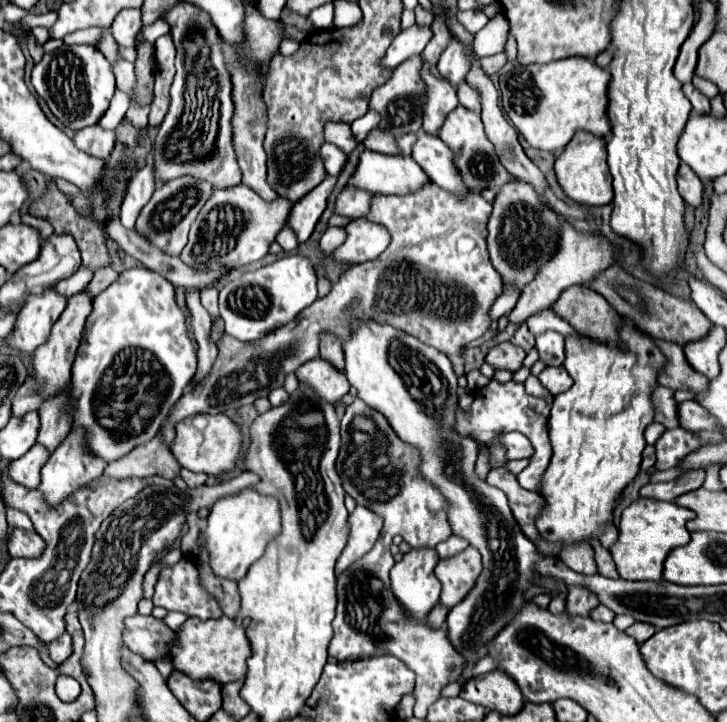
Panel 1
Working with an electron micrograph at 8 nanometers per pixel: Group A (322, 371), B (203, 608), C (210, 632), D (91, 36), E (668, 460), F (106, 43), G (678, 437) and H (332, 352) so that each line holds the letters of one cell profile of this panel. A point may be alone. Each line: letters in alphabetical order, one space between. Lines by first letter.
A
B
C
D
E G
F
H

